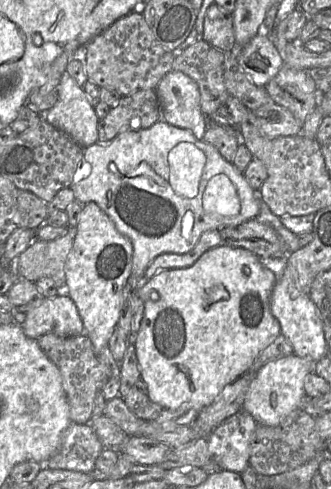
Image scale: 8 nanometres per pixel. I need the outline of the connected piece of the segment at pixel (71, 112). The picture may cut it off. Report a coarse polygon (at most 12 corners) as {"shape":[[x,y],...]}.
{"shape":[[66,72],[46,122],[81,147],[98,142],[83,88]]}

